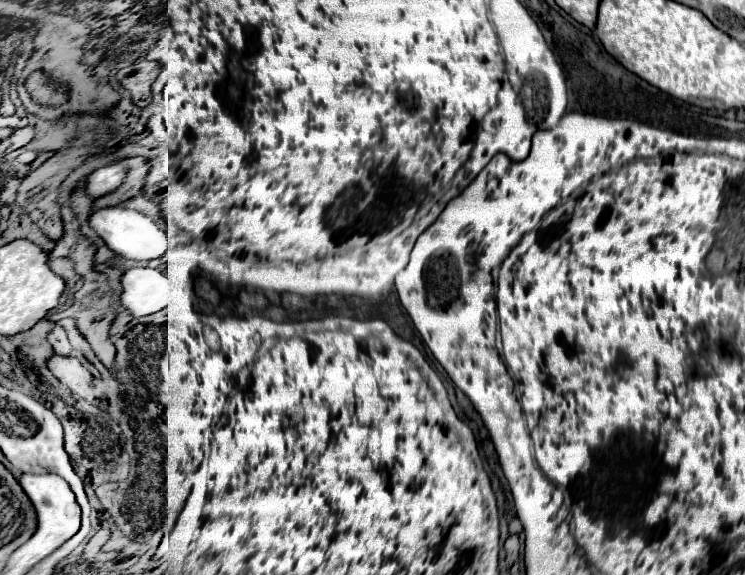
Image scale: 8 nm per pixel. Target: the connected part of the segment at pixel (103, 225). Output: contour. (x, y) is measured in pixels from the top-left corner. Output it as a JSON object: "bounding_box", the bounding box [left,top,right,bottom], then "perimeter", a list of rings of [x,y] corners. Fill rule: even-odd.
{"bounding_box":[90,207,172,261],"perimeter":[[[108,207],[108,209],[98,209],[90,215],[90,227],[98,233],[98,237],[104,239],[104,243],[124,259],[134,259],[134,261],[152,261],[160,259],[170,251],[172,243],[166,231],[162,231],[150,217],[130,211],[124,207]]]}

